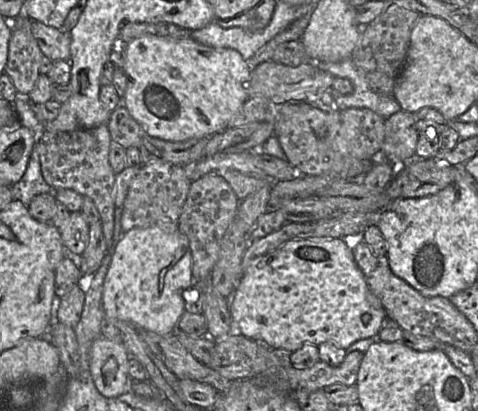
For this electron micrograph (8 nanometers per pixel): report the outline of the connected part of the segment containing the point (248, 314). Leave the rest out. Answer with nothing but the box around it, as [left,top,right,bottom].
[229,238,386,354]

